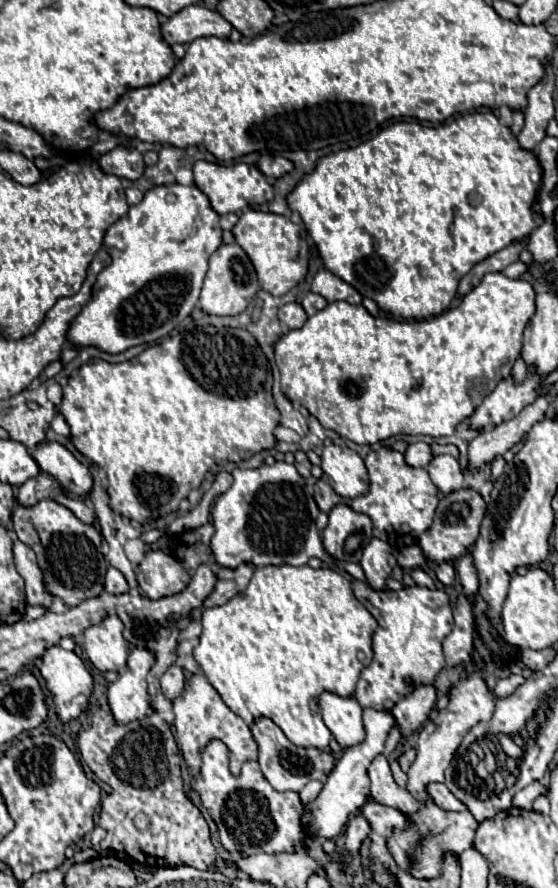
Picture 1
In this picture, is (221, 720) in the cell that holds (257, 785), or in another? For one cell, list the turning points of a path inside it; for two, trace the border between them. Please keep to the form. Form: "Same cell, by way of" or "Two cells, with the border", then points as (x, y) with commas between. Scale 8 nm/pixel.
Two cells, with the border (202, 767), (202, 752), (214, 740), (222, 741), (226, 745), (229, 769), (233, 775), (239, 776), (242, 766), (246, 762), (257, 761)

